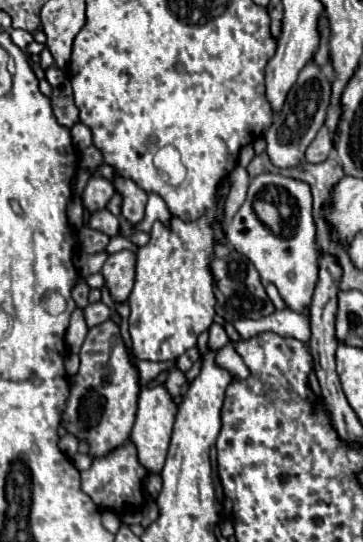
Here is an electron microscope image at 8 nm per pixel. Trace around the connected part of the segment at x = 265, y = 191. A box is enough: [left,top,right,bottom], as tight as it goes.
[225,173,319,313]

